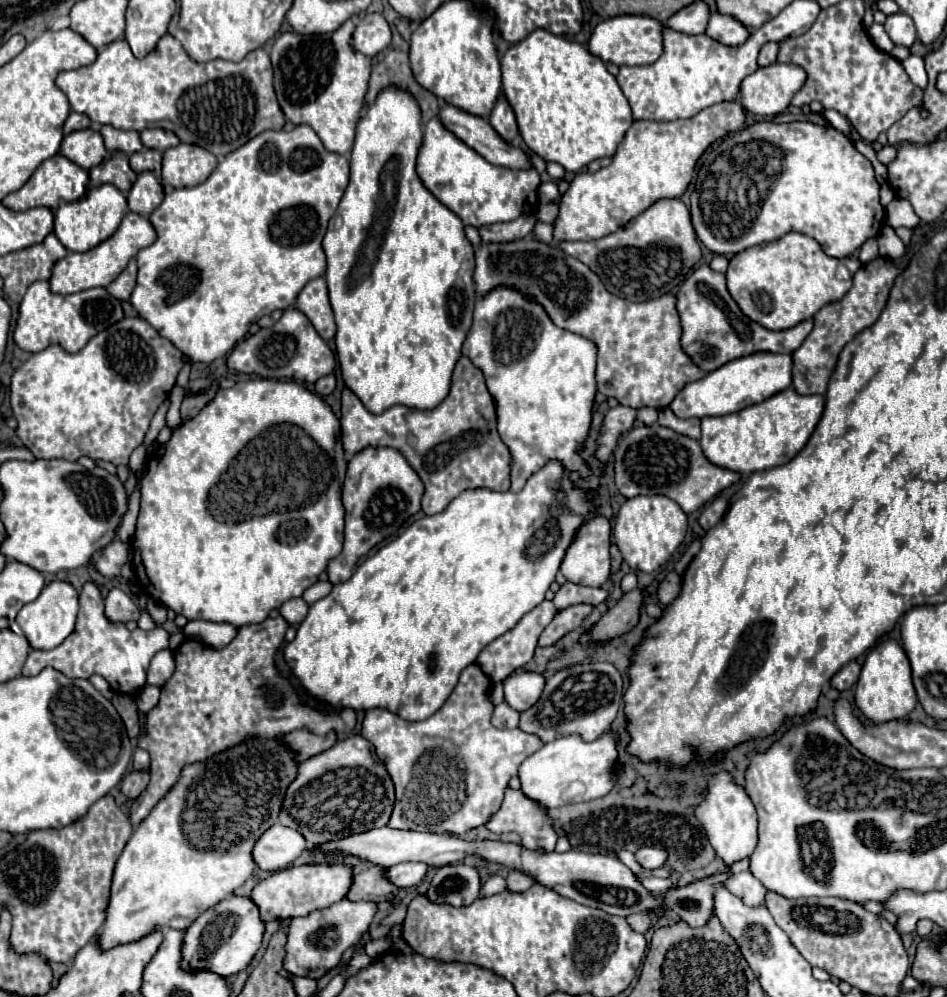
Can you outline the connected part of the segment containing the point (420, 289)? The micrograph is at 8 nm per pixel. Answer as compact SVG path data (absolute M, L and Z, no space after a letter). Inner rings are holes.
M398 89L382 91L376 97L374 105L370 105L366 117L360 119L360 123L358 123L356 141L354 141L354 149L352 149L352 157L350 157L350 183L344 191L336 214L329 221L324 241L322 241L324 253L328 257L326 283L328 283L328 293L330 293L330 305L332 305L334 317L336 317L336 337L334 337L334 341L336 341L338 363L340 363L340 369L342 369L342 381L344 381L346 389L350 389L362 401L362 405L374 415L384 413L386 409L390 409L394 405L406 405L406 407L412 407L412 409L430 411L446 399L446 395L450 391L454 365L460 357L462 343L466 341L466 337L470 333L470 327L472 327L472 311L474 311L474 305L476 305L474 281L472 281L474 249L464 235L462 221L446 205L442 205L422 185L420 177L416 175L414 165L416 165L416 155L418 155L420 143L422 143L422 125L420 125L418 103L414 101L414 97L410 97L410 93L398 91Z

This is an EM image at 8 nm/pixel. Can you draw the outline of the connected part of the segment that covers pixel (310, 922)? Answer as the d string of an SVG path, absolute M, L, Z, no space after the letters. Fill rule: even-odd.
M338 901L326 909L318 909L306 917L296 917L290 921L288 927L288 941L286 941L286 957L284 969L298 977L320 979L330 969L334 969L342 955L360 941L360 935L368 931L372 919L376 915L376 903L370 901Z

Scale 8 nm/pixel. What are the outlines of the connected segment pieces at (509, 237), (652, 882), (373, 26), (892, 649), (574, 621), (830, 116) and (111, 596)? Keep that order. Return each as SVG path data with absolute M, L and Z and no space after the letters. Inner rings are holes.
M522 215L514 221L508 223L494 223L494 225L484 225L480 227L480 237L482 241L492 241L492 243L502 243L502 241L514 241L514 239L522 239L526 235L532 233L536 223L534 215Z
M646 877L646 879L640 879L640 881L654 893L662 893L662 889L668 889L672 885L670 879L660 879L660 877Z
M372 13L372 15L366 15L356 27L352 37L352 47L366 57L374 57L382 49L386 49L390 41L392 41L390 25L380 13Z
M888 639L868 653L868 657L862 665L860 679L856 683L854 703L862 711L862 715L866 719L870 719L872 723L906 719L912 713L912 709L916 705L916 693L914 693L914 685L912 685L912 677L910 677L910 663L908 663L908 657L906 657L904 649L900 647L900 643Z
M580 603L580 605L570 605L562 611L558 611L554 615L554 619L550 621L550 625L542 631L540 639L538 639L538 647L548 647L558 643L562 637L566 637L570 631L578 629L582 625L582 621L594 611L594 605L588 603Z
M826 109L826 111L824 111L824 119L826 119L834 129L838 129L838 131L842 131L842 133L848 133L848 129L850 129L848 121L846 121L838 111L834 111L834 109Z
M112 589L106 597L106 615L110 617L110 621L138 621L140 611L136 607L136 603L120 589Z

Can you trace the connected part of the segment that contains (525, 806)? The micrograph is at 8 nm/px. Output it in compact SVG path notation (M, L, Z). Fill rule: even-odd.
M510 787L504 793L500 809L488 819L486 827L492 833L520 833L526 849L554 849L558 839L544 809L524 797L522 791Z

